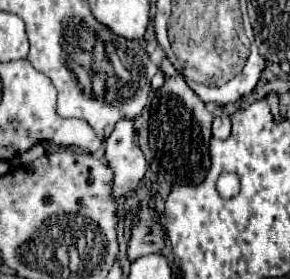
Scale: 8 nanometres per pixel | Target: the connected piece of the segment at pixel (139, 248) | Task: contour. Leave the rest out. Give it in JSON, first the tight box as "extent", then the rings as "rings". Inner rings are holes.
{"extent":[127,202,167,262],"rings":[[[139,202],[135,208],[135,218],[131,222],[131,238],[127,246],[127,260],[133,262],[141,256],[161,254],[165,248],[167,230],[159,220],[159,210],[153,210],[147,202]]]}

